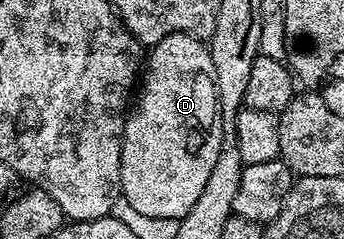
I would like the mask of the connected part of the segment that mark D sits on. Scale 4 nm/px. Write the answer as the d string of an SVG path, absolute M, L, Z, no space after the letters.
M186 32L170 34L149 49L150 61L145 61L144 71L140 76L140 91L137 93L138 105L133 105L132 111L126 117L126 129L122 135L122 196L140 214L148 214L148 218L172 218L179 221L196 206L196 198L204 194L204 186L208 186L208 178L216 167L216 158L220 158L222 149L222 117L218 110L218 91L214 85L214 67L210 57L209 47L197 36L190 36Z

